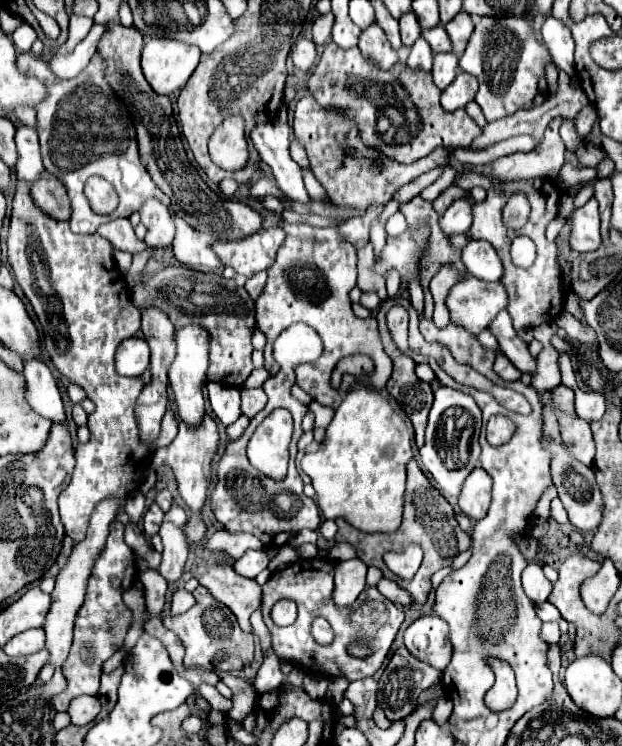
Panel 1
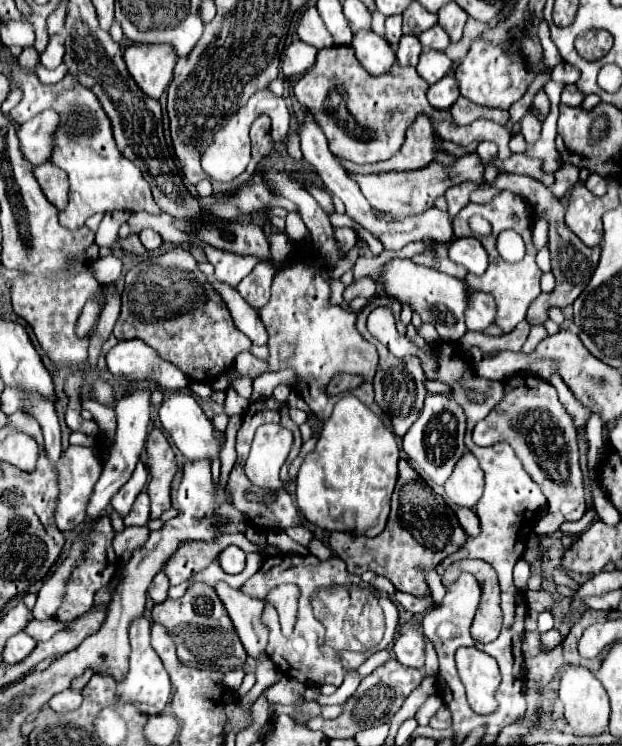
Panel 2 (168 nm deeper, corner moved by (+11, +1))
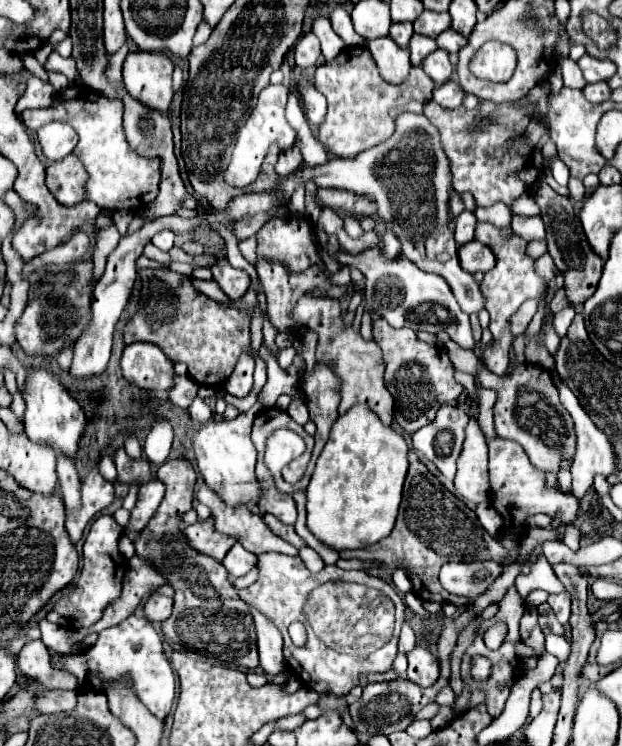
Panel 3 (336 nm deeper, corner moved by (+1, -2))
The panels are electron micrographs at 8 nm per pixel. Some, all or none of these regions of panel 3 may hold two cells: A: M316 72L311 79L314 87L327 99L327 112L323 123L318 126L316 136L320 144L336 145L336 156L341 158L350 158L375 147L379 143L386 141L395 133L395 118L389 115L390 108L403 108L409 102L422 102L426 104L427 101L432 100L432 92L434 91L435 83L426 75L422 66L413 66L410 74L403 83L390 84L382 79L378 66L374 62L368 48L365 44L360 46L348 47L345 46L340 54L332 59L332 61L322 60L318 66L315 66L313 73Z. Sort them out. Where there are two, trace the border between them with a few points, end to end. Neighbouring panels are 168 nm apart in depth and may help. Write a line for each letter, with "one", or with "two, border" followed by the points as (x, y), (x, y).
A: one

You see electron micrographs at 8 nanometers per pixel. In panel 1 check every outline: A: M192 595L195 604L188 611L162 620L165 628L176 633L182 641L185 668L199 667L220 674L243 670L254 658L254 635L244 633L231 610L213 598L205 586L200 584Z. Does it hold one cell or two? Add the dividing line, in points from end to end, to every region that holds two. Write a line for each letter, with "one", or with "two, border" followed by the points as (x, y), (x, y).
A: one

